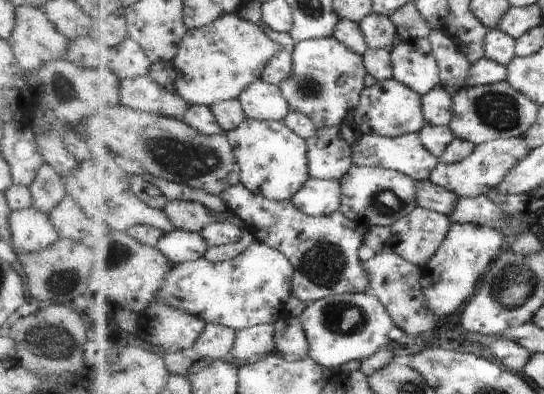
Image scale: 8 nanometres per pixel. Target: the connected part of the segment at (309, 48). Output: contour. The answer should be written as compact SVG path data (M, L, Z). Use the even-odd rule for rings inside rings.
M335 36L310 39L296 45L292 78L285 80L281 87L292 111L307 114L319 129L338 128L355 124L368 73L365 58Z

